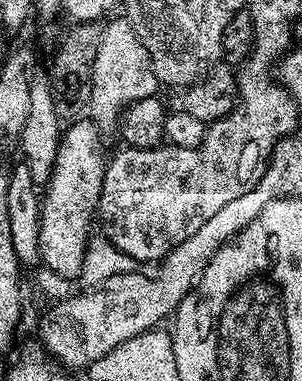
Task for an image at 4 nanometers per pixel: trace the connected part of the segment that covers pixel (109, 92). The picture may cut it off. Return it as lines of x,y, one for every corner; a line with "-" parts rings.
119,17
104,26
101,45
97,45
97,61
93,61
93,81
89,115
100,128
106,129
120,122
128,105
156,94
161,84
145,53
145,45
133,33
133,25
125,17

